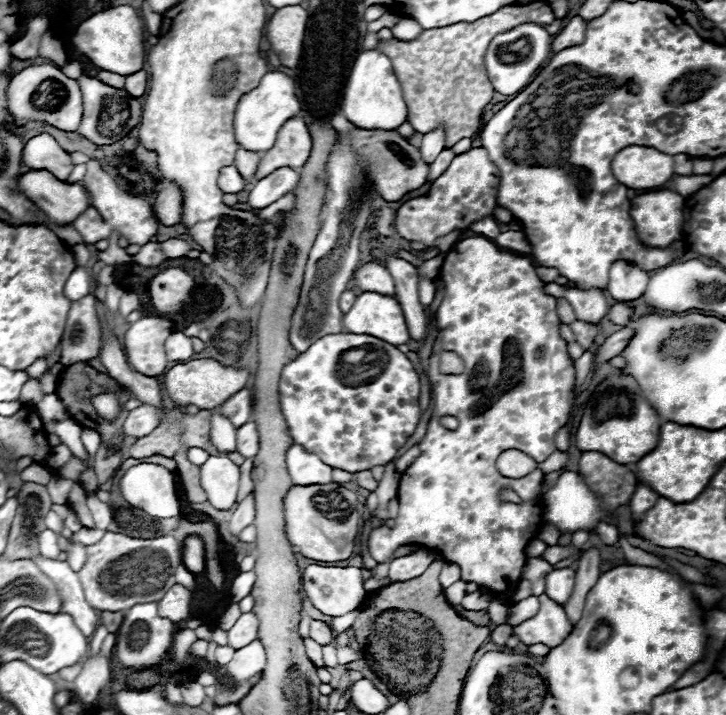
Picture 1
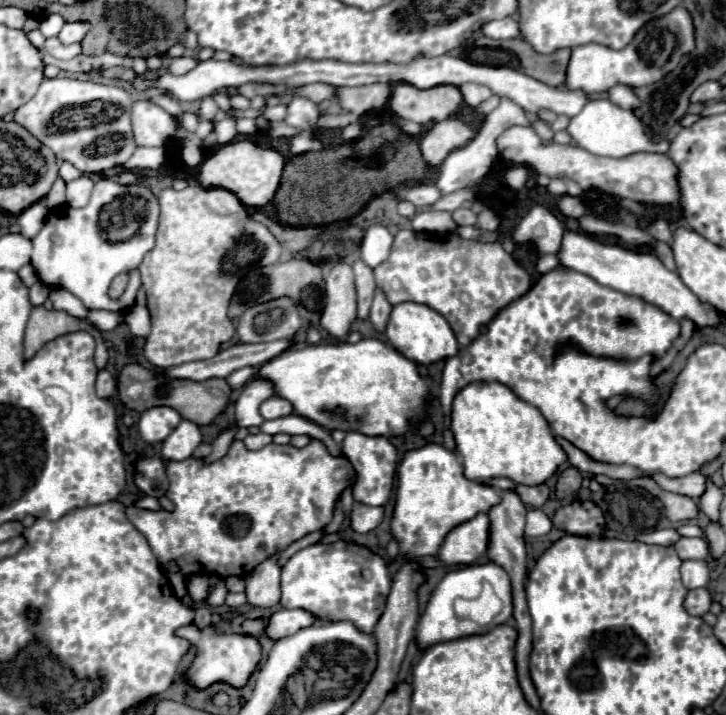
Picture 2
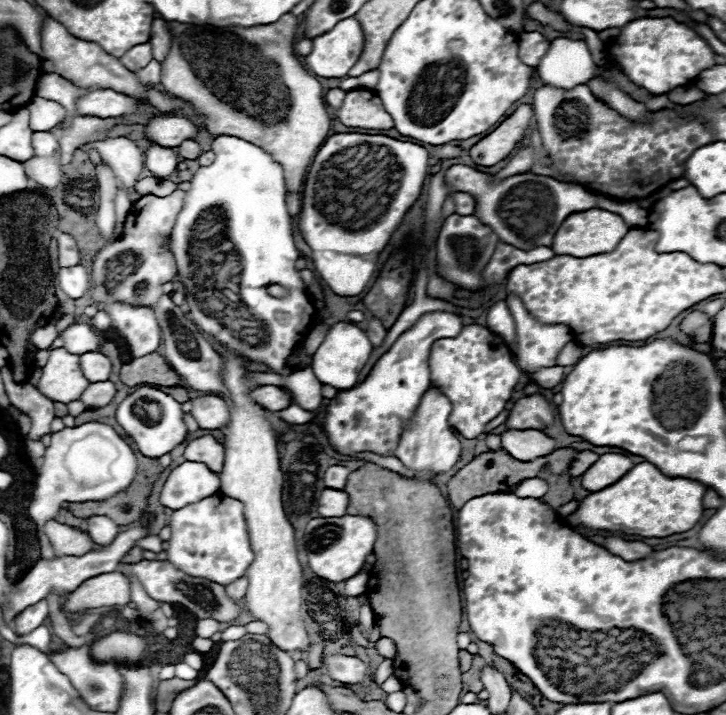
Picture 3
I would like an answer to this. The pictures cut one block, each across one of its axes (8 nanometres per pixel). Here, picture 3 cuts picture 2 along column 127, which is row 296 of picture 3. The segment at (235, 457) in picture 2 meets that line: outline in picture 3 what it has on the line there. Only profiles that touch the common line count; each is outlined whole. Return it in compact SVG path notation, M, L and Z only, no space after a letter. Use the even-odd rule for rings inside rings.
M508 296L506 304L516 324L516 364L524 372L556 366L560 350L572 342L570 328L564 324L540 324L528 314L522 300L516 296Z

